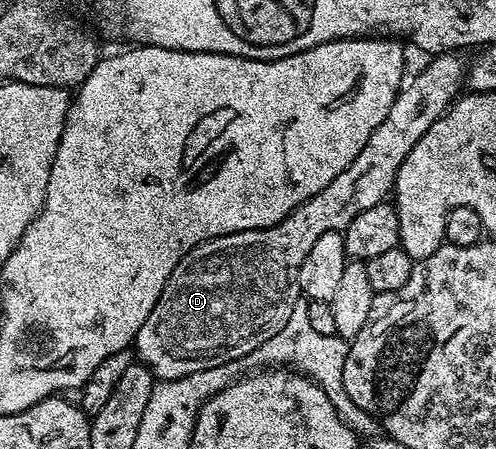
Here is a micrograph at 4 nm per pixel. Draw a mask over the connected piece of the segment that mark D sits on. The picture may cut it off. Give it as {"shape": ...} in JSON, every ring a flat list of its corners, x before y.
{"shape":[[457,53,432,56,428,60,430,63,413,80,410,78,398,91,395,101,391,105,391,110,387,112,387,117,383,117,383,125,379,125,379,129,375,129,375,133,371,133,370,139,367,140,367,145,363,145,363,149,359,149,359,157,355,157,355,161,351,161,351,165,347,165,347,169,343,169,343,173,339,173,339,177,335,177,331,181,331,185,327,185,327,189,315,193,315,197,300,203,283,221,279,221,274,227,206,239,196,249,188,251,183,257,183,261,179,261,179,265,175,265,175,269,171,273,159,301,155,301,155,309,151,309,151,314,147,316,147,321,143,321,143,329,139,329,135,340,136,358,144,363,158,380,178,379,179,377,187,377,187,373,199,373,199,369,211,369,213,366,223,365,225,362,243,360,252,350,259,349,265,341,274,337,275,333,279,333,284,325,287,324,287,321,290,320,291,309,294,308,297,299,302,296,301,286,299,285,299,265,303,265,303,261,307,261,307,253,311,253,311,245,315,245,315,241,319,241,319,237,323,237,323,233,328,231,344,232,345,227,351,225,351,221,355,221,355,217,359,217,359,213,363,213,363,209,371,209,371,205,379,205,390,198,397,181,397,174,407,157,407,153,411,153,411,149,419,141,419,137,423,137,423,133,427,133,427,129,431,129,431,125,435,125,435,121,439,121,439,117,448,111,450,103,458,98,459,92,462,90,460,87,463,87,467,79,467,63,464,63,460,59,461,57]]}

